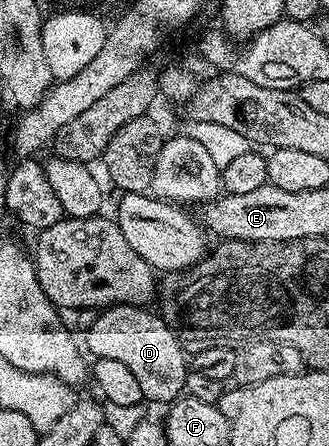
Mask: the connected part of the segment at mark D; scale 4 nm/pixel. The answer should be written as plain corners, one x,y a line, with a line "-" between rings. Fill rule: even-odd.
114,305
106,307
97,320
84,332
83,343
94,360
110,359
120,361
131,369
143,389
143,400
150,404
168,405
182,398
185,379
191,367
187,362
187,352
181,346
178,333
164,322
156,310
145,311
141,305
-
153,402
153,403
152,403

